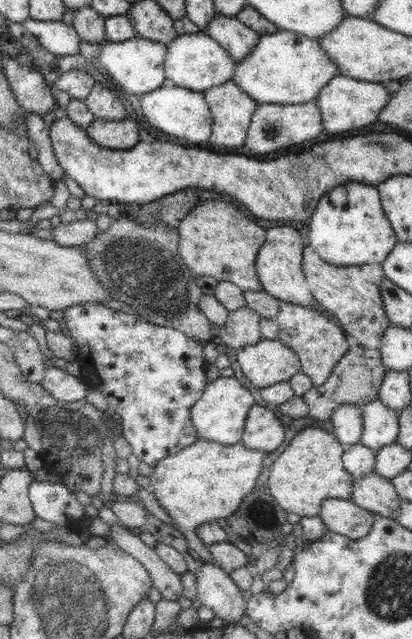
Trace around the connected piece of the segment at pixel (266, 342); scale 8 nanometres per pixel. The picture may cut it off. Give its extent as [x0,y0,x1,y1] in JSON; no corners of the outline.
[237,339,301,388]

